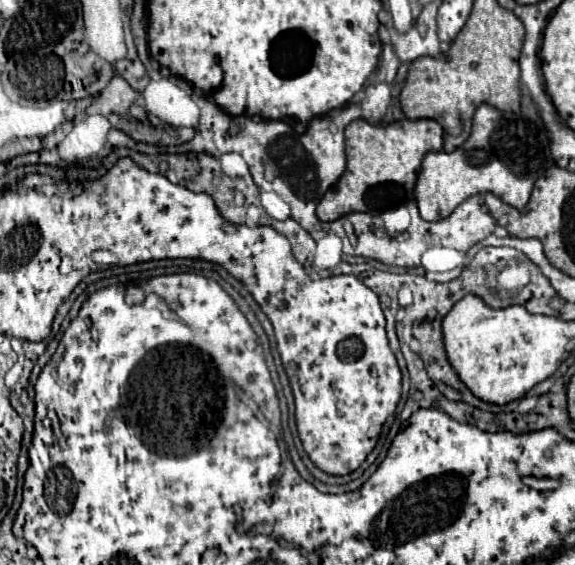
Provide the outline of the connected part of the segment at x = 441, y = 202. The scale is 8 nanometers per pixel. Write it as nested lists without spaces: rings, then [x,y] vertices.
[[[480,105],[474,113],[472,119],[472,135],[468,137],[468,141],[464,145],[460,145],[456,151],[452,153],[426,153],[424,161],[422,161],[422,169],[416,181],[416,203],[420,209],[420,217],[424,221],[440,221],[446,219],[462,201],[466,201],[472,195],[478,193],[492,193],[496,197],[500,197],[504,203],[522,209],[532,193],[532,187],[536,183],[536,179],[554,165],[554,159],[550,159],[550,137],[546,133],[546,129],[542,127],[542,123],[534,123],[530,119],[524,119],[518,113],[504,113],[498,111],[492,105]]]

